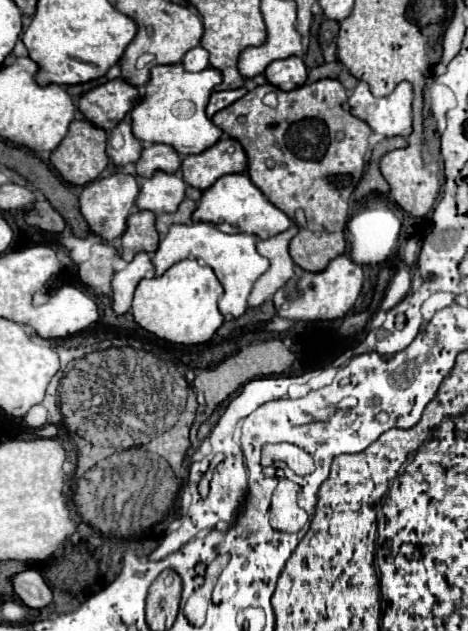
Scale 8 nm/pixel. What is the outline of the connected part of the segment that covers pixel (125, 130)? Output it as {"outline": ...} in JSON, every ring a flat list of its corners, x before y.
{"outline":[[121,121,107,135,107,155,117,167,135,163,141,157,141,149,141,141,135,139,135,135,131,133,131,125,127,121]]}

